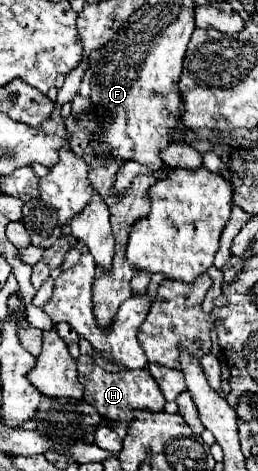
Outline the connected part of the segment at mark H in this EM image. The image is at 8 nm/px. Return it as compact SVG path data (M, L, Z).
M77 365L79 381L85 387L83 399L97 409L97 413L105 421L123 421L133 423L133 411L135 409L149 409L149 411L163 411L165 397L159 391L155 379L145 369L139 371L121 371L121 373L107 373L105 369L97 365Z

